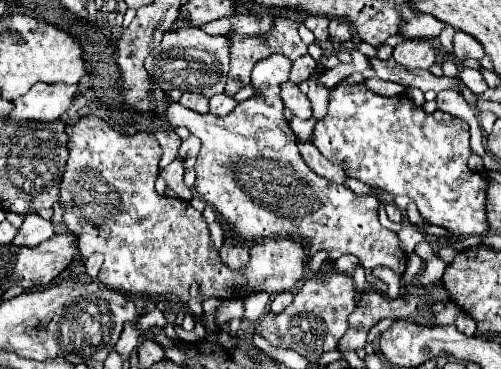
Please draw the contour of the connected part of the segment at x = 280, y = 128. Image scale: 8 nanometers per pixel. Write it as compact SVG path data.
M270 55L264 61L256 63L256 69L252 71L252 85L260 91L258 95L238 103L234 111L230 111L226 117L216 115L200 115L196 111L190 111L174 101L168 103L168 121L172 125L182 125L190 129L196 137L202 141L200 149L200 165L196 165L196 183L194 189L200 193L200 197L210 203L216 213L228 221L236 233L236 237L252 241L252 239L264 239L264 237L292 237L302 239L308 245L310 255L314 255L320 249L326 249L330 253L330 261L324 263L322 271L332 269L332 261L336 261L344 253L352 253L358 257L362 267L366 269L366 281L386 293L386 287L380 279L376 279L374 285L374 267L388 267L394 273L402 275L406 271L406 255L400 249L398 235L378 221L378 197L376 195L356 195L344 185L336 185L308 169L304 165L304 159L300 157L296 139L292 129L288 129L288 121L284 117L284 103L280 99L280 85L288 81L288 73L292 69L292 61L284 55Z

